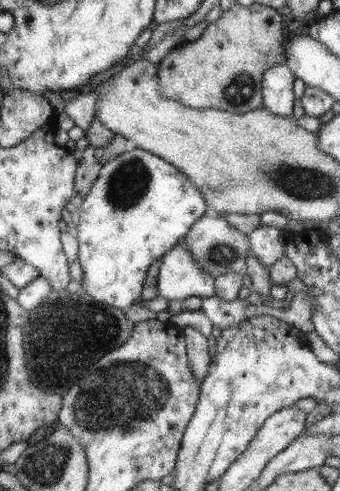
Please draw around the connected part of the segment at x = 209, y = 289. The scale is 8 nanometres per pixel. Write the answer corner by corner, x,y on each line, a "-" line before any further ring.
178,244
160,259
157,296
172,301
184,300
189,296
215,295
215,277
199,268
185,244

